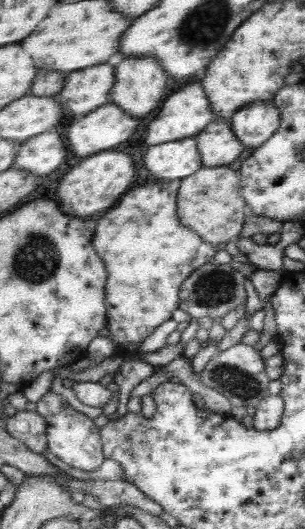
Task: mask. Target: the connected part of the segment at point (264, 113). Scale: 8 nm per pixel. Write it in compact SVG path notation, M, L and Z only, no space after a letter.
M257 101L239 109L233 119L233 130L241 142L257 150L281 128L282 112L275 101Z

